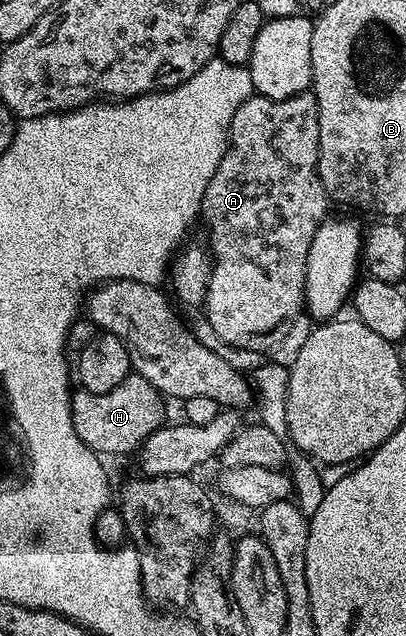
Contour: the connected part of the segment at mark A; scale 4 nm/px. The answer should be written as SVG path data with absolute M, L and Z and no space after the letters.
M311 91L301 92L299 96L291 96L285 100L271 100L265 96L254 94L242 104L234 114L232 125L228 131L228 149L224 152L222 162L210 178L210 186L206 186L206 194L200 203L200 216L202 224L209 228L207 247L214 257L212 273L208 283L208 294L203 305L208 308L206 319L218 334L221 344L233 344L242 350L254 350L255 352L271 353L271 348L276 348L292 332L300 312L305 311L304 306L304 279L306 278L306 260L310 254L311 243L314 242L316 231L320 229L326 217L329 215L328 204L330 197L322 186L322 178L318 174L318 158L320 157L320 143L318 142L318 102Z

